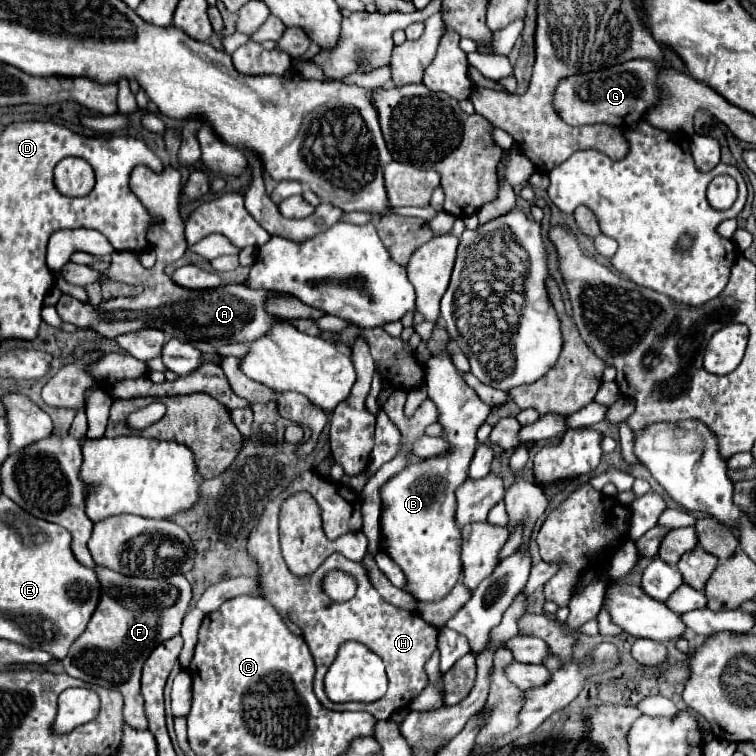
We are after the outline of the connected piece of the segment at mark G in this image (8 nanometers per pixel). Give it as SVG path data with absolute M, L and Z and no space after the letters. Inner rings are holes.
M630 60L620 66L616 66L616 72L612 68L608 70L598 70L598 72L588 72L588 74L574 74L570 78L562 78L554 90L554 100L552 106L558 112L558 116L570 124L570 126L586 126L586 124L610 124L624 128L630 122L626 122L630 112L636 112L636 116L644 116L646 108L656 102L656 66L648 60Z

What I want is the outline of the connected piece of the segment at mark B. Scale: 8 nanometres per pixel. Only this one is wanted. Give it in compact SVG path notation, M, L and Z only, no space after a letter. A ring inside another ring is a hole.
M450 354L426 362L426 386L428 398L438 408L438 424L442 426L442 438L448 442L448 452L408 464L380 488L380 552L388 554L404 572L404 592L418 602L438 602L462 576L462 532L454 520L456 488L466 480L470 460L478 448L476 430L486 422L490 406L480 402L474 390L464 384Z

